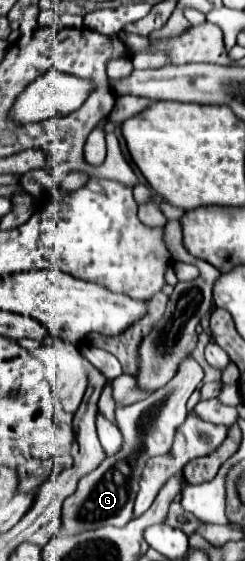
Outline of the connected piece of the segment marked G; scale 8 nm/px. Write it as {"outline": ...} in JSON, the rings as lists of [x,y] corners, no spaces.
{"outline":[[[186,357],[184,365],[180,365],[176,377],[160,387],[152,397],[132,403],[128,407],[116,407],[116,421],[124,435],[124,449],[114,457],[106,457],[94,471],[86,473],[80,481],[76,491],[66,497],[62,505],[62,531],[64,533],[84,533],[90,529],[98,529],[100,525],[126,525],[132,519],[132,501],[138,489],[140,469],[144,461],[154,455],[164,455],[172,447],[174,431],[184,423],[186,401],[192,391],[200,385],[204,373],[202,367],[192,359]]]}

